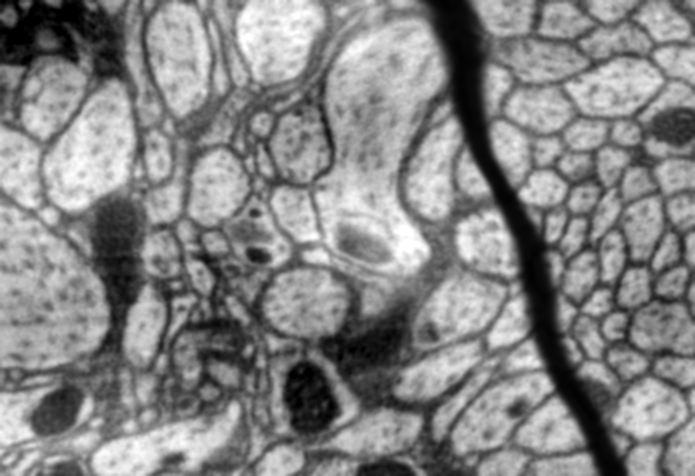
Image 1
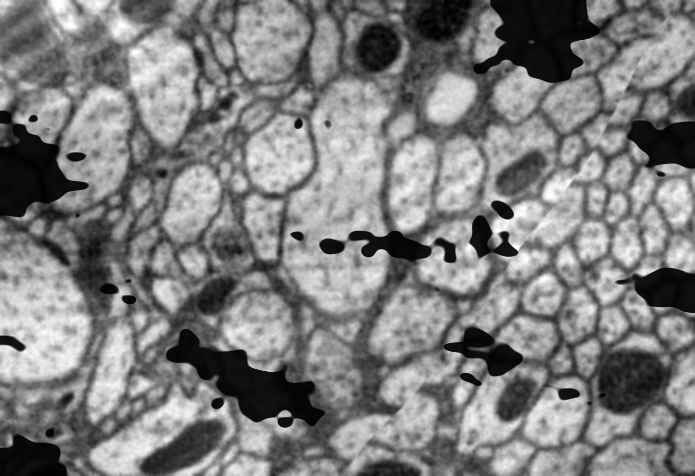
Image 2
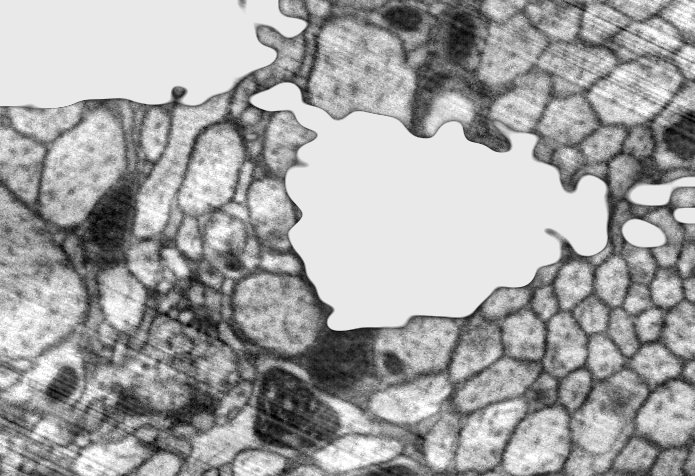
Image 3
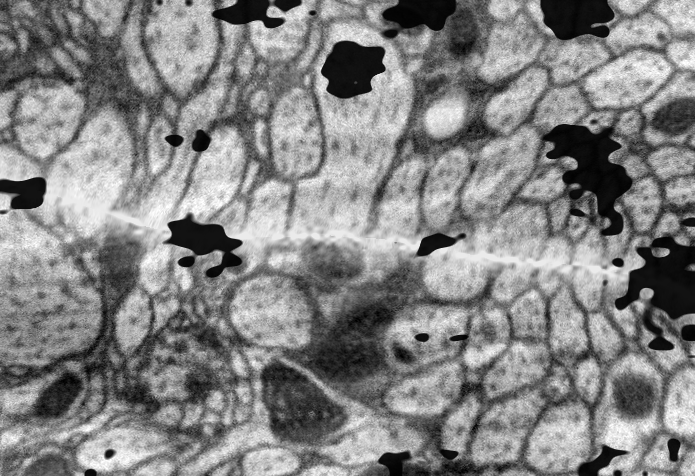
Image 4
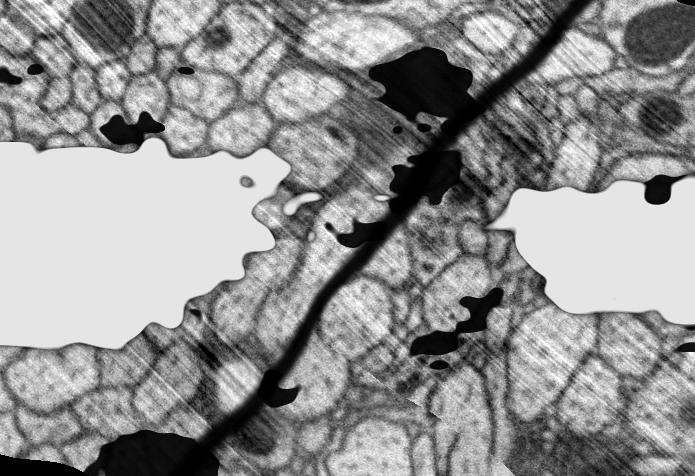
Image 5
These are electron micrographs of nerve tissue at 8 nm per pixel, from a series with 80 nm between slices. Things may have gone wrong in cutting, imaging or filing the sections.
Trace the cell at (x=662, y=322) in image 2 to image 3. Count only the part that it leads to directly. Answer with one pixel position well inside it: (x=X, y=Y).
(x=654, y=363)

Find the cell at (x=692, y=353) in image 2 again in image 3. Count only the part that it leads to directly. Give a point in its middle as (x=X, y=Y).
(x=677, y=414)

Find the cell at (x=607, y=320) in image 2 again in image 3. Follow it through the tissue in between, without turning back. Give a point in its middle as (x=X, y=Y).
(x=605, y=359)

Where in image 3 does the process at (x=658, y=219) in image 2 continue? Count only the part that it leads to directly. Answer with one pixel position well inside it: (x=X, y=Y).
(x=643, y=266)

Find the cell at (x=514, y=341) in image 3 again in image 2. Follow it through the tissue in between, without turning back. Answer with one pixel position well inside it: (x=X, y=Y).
(x=544, y=295)

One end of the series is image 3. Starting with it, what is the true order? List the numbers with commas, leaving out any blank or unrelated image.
3, 4, 1, 5, 2

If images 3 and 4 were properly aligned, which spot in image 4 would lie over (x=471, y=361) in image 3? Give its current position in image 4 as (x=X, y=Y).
(x=483, y=356)

